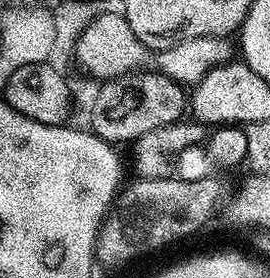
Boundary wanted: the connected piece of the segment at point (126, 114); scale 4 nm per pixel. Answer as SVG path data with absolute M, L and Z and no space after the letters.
M147 68L139 69L137 72L129 74L121 74L118 78L111 78L103 81L99 88L99 96L96 98L96 104L93 105L92 118L89 129L96 137L102 138L105 142L111 144L119 144L118 142L133 143L146 132L151 132L153 129L160 128L162 125L172 125L183 117L182 114L188 110L188 94L186 94L179 83L174 82L167 74L146 70Z

